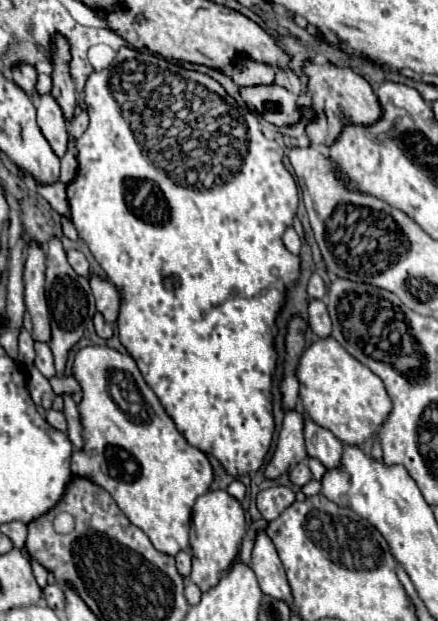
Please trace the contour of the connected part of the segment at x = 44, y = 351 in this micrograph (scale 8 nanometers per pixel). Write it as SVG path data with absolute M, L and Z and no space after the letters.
M34 343L36 347L36 359L34 359L34 365L38 367L38 371L44 375L44 377L54 377L56 371L54 371L54 359L52 359L52 351L46 343Z

